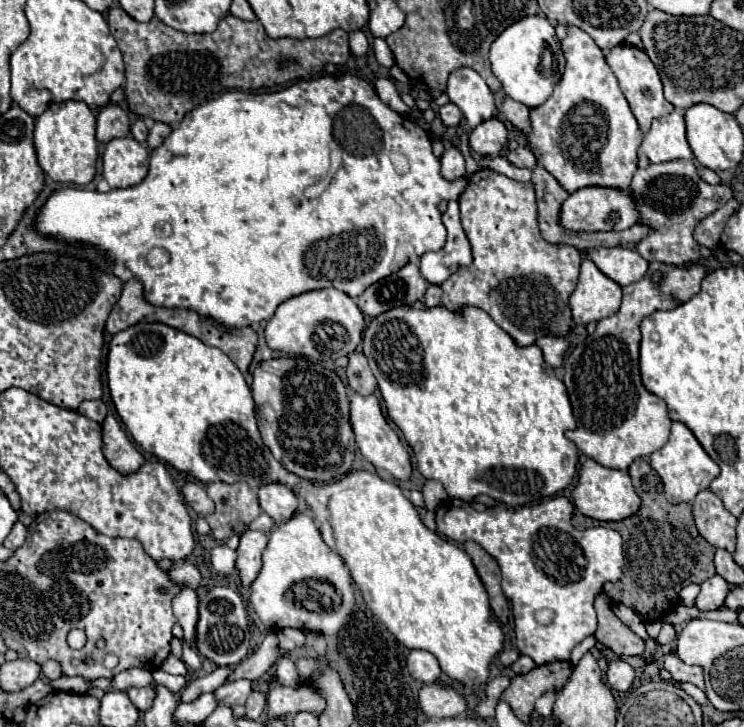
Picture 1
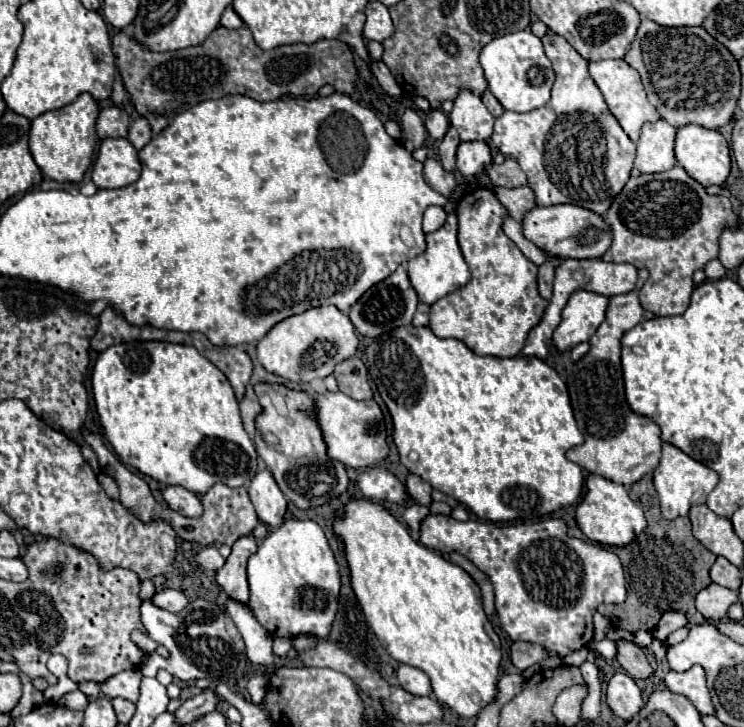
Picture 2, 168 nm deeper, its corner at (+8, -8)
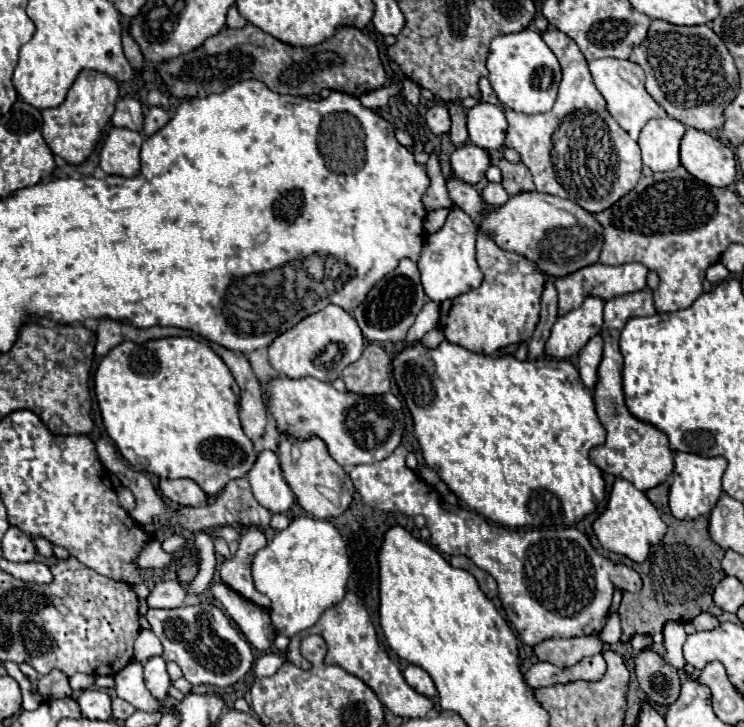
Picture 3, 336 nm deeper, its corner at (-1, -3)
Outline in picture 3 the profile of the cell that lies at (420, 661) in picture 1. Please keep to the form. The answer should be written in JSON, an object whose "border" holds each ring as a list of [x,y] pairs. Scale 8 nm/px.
{"border":[[[410,664],[410,666],[404,670],[404,680],[406,680],[416,692],[420,692],[420,694],[424,694],[424,696],[428,696],[428,698],[436,698],[436,696],[438,696],[436,686],[434,686],[430,674],[428,674],[426,670],[422,670],[420,666]]]}

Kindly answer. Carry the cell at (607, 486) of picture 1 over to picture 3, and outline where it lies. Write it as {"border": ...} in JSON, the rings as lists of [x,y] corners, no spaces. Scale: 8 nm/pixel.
{"border":[[[622,478],[614,480],[606,508],[594,520],[592,528],[594,528],[596,538],[600,540],[600,544],[606,550],[628,556],[634,562],[646,560],[646,556],[650,554],[650,548],[654,544],[658,544],[660,538],[666,532],[666,524],[658,516],[658,510],[654,508],[654,504],[646,498],[646,494],[640,492],[638,488],[634,488],[634,484],[630,484],[628,480],[622,480]]]}

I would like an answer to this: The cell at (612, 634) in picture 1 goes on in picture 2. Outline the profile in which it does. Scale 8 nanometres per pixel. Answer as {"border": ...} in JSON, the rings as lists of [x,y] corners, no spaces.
{"border":[[[617,641],[617,647],[619,647],[617,661],[625,669],[627,675],[631,675],[633,679],[647,681],[655,673],[647,661],[647,655],[641,651],[639,645],[627,643],[627,641]]]}

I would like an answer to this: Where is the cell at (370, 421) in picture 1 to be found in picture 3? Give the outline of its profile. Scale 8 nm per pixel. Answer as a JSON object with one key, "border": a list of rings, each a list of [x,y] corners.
{"border":[[[278,376],[268,384],[266,394],[270,396],[268,408],[276,418],[280,432],[298,438],[322,438],[330,456],[344,468],[384,460],[402,440],[402,404],[390,392],[380,396],[362,396],[354,392],[338,392],[332,384],[316,378],[290,380]]]}

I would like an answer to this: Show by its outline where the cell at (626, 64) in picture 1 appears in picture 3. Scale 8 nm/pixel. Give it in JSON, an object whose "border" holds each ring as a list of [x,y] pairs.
{"border":[[[600,58],[600,60],[590,62],[590,72],[592,72],[596,88],[602,92],[602,96],[608,102],[608,112],[634,140],[638,140],[640,130],[644,128],[648,120],[666,118],[666,110],[646,92],[644,88],[646,78],[638,64],[630,60],[618,60],[618,58]]]}

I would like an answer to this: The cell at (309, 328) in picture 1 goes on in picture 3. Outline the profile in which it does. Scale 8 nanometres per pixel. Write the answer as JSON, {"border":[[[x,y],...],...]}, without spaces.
{"border":[[[330,304],[324,310],[306,316],[296,326],[280,334],[270,346],[268,346],[268,358],[270,366],[288,378],[318,378],[322,382],[332,382],[340,378],[342,370],[358,360],[364,350],[364,336],[358,328],[352,314],[348,314],[344,308]]]}

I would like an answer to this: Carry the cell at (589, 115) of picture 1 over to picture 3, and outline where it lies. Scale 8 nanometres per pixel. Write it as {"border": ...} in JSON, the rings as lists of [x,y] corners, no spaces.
{"border":[[[556,28],[542,32],[542,38],[562,66],[562,84],[556,104],[544,114],[522,114],[504,108],[508,120],[504,144],[520,154],[520,160],[534,176],[538,192],[568,198],[592,214],[604,212],[630,192],[642,176],[638,142],[632,140],[608,112],[606,100],[594,86],[588,62],[578,44]]]}

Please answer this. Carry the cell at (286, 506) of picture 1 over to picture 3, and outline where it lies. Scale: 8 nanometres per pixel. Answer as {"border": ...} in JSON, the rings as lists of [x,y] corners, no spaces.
{"border":[[[264,450],[258,454],[258,460],[254,464],[254,468],[248,472],[248,480],[250,480],[250,486],[252,486],[252,492],[254,492],[254,498],[264,506],[268,508],[270,512],[274,514],[284,514],[292,508],[294,504],[294,494],[290,490],[290,486],[286,484],[286,480],[282,478],[282,470],[280,470],[280,464],[278,464],[278,456],[270,450]]]}

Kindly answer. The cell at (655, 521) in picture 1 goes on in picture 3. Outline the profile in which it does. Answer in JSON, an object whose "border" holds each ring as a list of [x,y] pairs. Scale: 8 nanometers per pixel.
{"border":[[[662,482],[646,492],[650,502],[654,506],[660,506],[660,516],[668,524],[668,532],[662,538],[660,546],[654,548],[654,552],[648,556],[644,564],[630,562],[630,566],[640,574],[644,588],[634,596],[630,604],[622,596],[618,614],[622,622],[624,640],[630,640],[634,634],[660,632],[664,622],[668,620],[688,622],[702,612],[708,612],[712,616],[722,614],[722,610],[718,610],[718,606],[712,602],[712,592],[716,584],[724,578],[724,572],[720,568],[724,550],[710,540],[706,516],[700,516],[696,520],[676,520],[668,510],[666,494],[668,494],[668,482]]]}

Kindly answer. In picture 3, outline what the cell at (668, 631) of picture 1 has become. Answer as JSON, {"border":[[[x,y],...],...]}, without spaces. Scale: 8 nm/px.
{"border":[[[700,614],[700,616],[696,616],[694,620],[684,622],[684,628],[686,628],[688,634],[700,632],[700,630],[712,630],[712,628],[716,628],[716,626],[718,626],[718,620],[716,620],[714,616],[710,616],[710,614]]]}

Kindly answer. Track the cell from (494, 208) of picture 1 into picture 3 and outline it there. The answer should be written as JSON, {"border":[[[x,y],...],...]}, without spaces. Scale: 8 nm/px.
{"border":[[[480,228],[476,234],[476,260],[480,270],[484,270],[484,280],[480,288],[450,300],[450,308],[440,320],[446,340],[482,354],[492,354],[510,344],[528,342],[538,324],[540,296],[544,290],[542,272],[526,256],[502,250],[490,232]]]}

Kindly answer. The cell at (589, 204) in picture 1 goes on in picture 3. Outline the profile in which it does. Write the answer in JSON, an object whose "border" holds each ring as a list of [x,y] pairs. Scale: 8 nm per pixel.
{"border":[[[454,174],[450,176],[446,186],[454,204],[462,208],[474,222],[478,222],[482,230],[492,232],[492,238],[500,248],[518,252],[534,260],[546,276],[560,278],[576,272],[578,268],[594,264],[600,258],[604,244],[604,228],[594,218],[594,214],[586,212],[576,202],[540,192],[520,192],[512,196],[498,212],[486,212],[486,216],[482,216],[484,206],[474,186],[462,182]]]}

